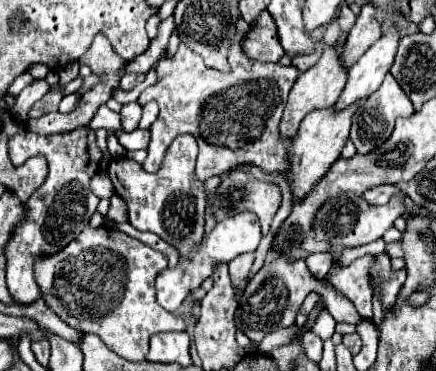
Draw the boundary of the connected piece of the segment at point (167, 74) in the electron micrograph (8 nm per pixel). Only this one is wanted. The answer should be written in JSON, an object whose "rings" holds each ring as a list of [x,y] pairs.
{"rings":[[[240,18],[228,52],[228,64],[232,68],[230,74],[206,68],[202,58],[186,44],[180,44],[174,56],[166,56],[158,62],[158,82],[144,90],[137,100],[142,106],[151,99],[160,104],[158,120],[150,126],[148,156],[142,162],[146,172],[156,172],[160,168],[162,156],[178,132],[188,132],[198,142],[198,180],[226,174],[228,170],[244,164],[258,166],[264,172],[284,172],[288,168],[288,140],[280,140],[278,136],[282,108],[276,100],[276,86],[278,96],[284,102],[300,72],[294,66],[264,64],[242,56],[240,40],[244,40],[248,30],[250,24]]]}

